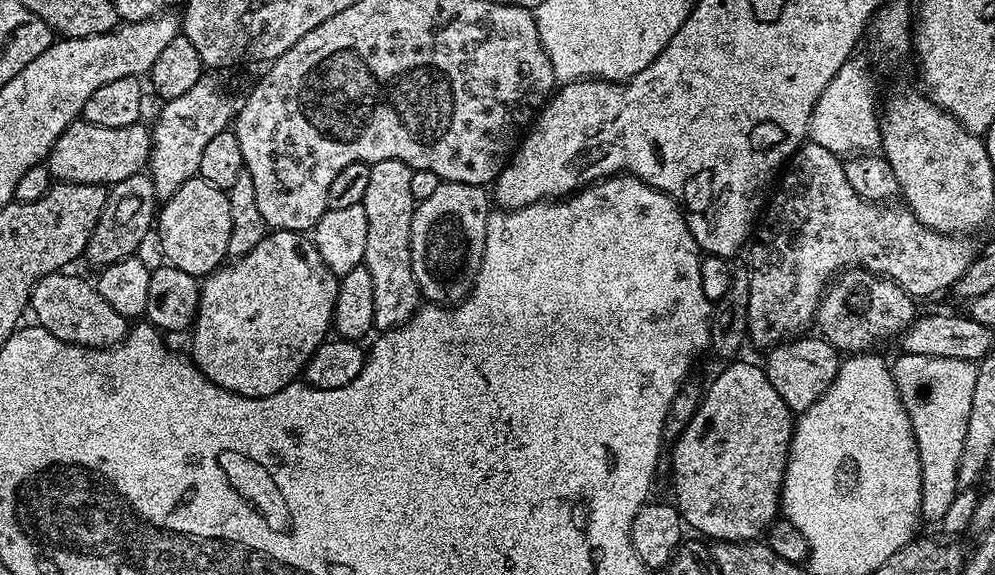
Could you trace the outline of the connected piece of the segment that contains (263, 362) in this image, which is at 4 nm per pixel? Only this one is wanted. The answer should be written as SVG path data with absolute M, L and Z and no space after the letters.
M269 231L250 254L233 259L212 275L203 277L196 322L190 329L192 363L210 378L210 382L222 386L227 392L250 398L278 394L278 390L293 383L303 373L314 350L329 335L339 285L339 279L328 269L326 262L322 262L322 254L313 248L305 233Z

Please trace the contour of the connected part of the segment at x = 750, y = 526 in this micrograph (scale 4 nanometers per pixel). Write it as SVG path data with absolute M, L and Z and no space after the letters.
M736 360L728 365L710 384L709 388L703 393L698 410L690 418L690 422L682 434L676 437L672 448L672 488L676 491L674 503L680 510L680 514L685 525L688 524L701 537L707 538L709 541L714 540L754 540L757 539L767 529L768 525L774 521L779 513L780 486L784 480L785 462L788 457L788 443L792 440L792 430L794 427L794 414L786 406L786 402L778 395L771 385L770 380L761 365L750 362L742 362Z

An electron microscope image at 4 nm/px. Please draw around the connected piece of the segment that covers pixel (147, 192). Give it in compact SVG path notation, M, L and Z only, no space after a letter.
M141 170L111 185L106 206L102 206L102 214L98 214L98 226L94 226L94 234L90 234L90 242L84 251L86 260L95 266L103 266L122 262L128 256L136 256L140 243L153 231L157 216L156 184L147 171Z

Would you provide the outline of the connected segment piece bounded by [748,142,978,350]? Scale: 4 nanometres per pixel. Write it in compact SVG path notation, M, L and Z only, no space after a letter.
M811 142L801 144L800 149L779 173L775 188L755 229L754 243L751 245L752 260L750 259L748 269L748 340L751 347L753 344L756 348L767 350L789 338L799 337L807 329L804 327L813 323L816 306L820 303L826 285L849 266L865 268L868 272L886 276L902 286L902 290L909 296L921 298L920 296L940 292L943 288L951 289L978 255L977 249L972 249L972 244L968 241L971 239L927 228L916 220L915 214L907 206L888 208L892 206L859 196L850 182L846 182L841 157L826 150L826 146Z

